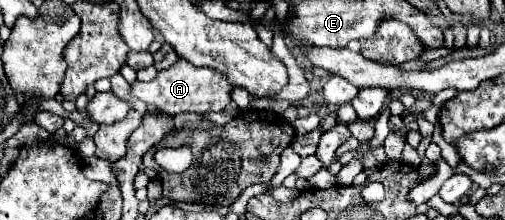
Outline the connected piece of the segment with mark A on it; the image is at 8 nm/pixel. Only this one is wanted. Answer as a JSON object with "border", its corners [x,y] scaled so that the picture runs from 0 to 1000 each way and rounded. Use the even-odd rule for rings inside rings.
{"border":[[[354,268],[343,305],[315,323],[303,368],[295,377],[267,368],[267,386],[259,395],[259,423],[267,441],[275,441],[279,459],[287,459],[307,495],[323,495],[335,523],[442,505],[457,459],[457,414],[461,414],[461,386],[450,368],[442,332],[414,305],[386,305],[362,268]]]}

